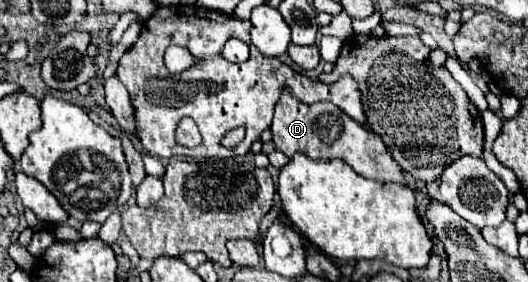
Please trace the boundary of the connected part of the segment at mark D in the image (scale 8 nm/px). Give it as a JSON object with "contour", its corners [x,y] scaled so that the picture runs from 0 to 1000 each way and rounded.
{"contour":[[[542,319],[523,369],[511,461],[515,461],[515,504],[523,511],[523,532],[538,539],[545,560],[553,560],[561,539],[572,539],[595,567],[644,560],[655,582],[663,582],[674,617],[689,631],[765,652],[765,624],[754,574],[746,574],[739,532],[731,532],[716,475],[693,461],[686,440],[667,426],[655,397],[648,397],[629,362],[602,362],[595,376],[580,376]]]}

